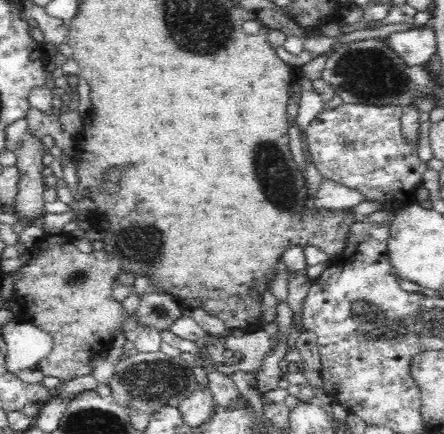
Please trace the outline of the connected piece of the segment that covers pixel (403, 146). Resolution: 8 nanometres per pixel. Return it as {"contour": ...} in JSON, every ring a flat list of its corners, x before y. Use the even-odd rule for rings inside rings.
{"contour":[[344,102,333,109,322,109,306,129,308,147,313,165,323,178,363,194,365,201,392,202,401,207,417,202,415,191,422,186,423,174,428,169,418,157,417,142,407,142,400,124,404,110,400,106,373,106]]}

